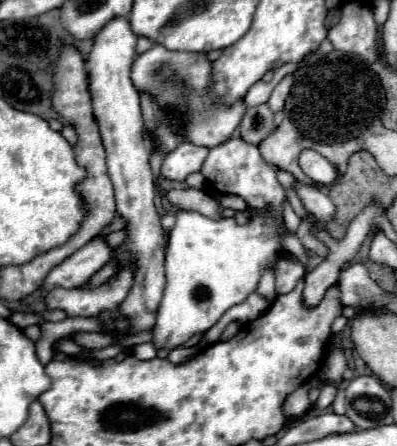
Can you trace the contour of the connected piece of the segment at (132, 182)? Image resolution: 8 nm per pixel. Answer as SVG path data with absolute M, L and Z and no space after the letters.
M117 16L115 20L109 20L95 34L93 48L87 58L87 70L89 70L89 88L93 96L93 110L99 122L103 146L107 152L107 168L109 168L109 176L115 188L117 212L129 222L127 230L129 230L131 242L121 246L121 250L117 252L117 260L119 260L119 266L123 266L129 260L137 264L135 284L127 300L123 302L123 306L117 312L103 312L99 316L101 318L113 318L121 314L131 316L135 320L133 332L141 332L141 330L153 328L155 310L163 296L165 238L163 238L163 230L159 224L159 214L153 204L155 184L153 184L153 174L149 168L149 148L143 138L143 116L139 108L139 92L131 80L135 44L137 44L137 36L131 32L131 24L127 24L125 16Z

